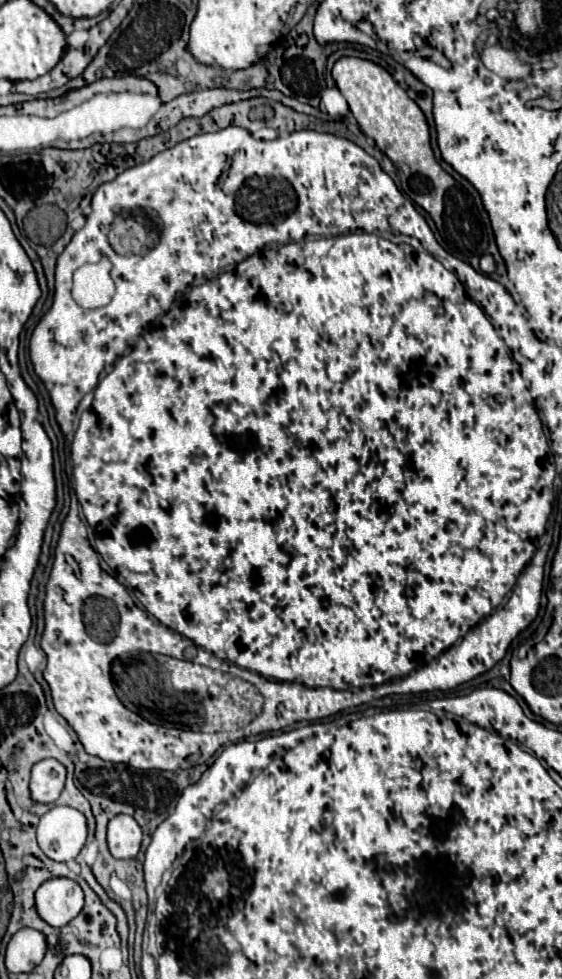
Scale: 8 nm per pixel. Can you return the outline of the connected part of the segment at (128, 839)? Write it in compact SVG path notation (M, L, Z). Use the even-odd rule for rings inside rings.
M116 815L108 821L108 833L106 843L116 859L132 859L142 843L142 831L140 825L130 815Z

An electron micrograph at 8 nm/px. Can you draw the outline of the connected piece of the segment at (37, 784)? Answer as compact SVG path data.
M44 759L32 767L30 795L36 803L54 803L66 781L66 769L56 759Z

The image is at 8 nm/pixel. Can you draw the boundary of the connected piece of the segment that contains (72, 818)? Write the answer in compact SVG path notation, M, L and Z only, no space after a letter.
M52 807L38 823L38 845L52 861L72 861L86 843L86 819L78 809Z

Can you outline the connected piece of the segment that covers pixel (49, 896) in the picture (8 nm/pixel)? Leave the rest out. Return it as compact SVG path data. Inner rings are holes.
M50 879L36 891L36 911L52 927L70 923L84 905L84 893L72 879Z

